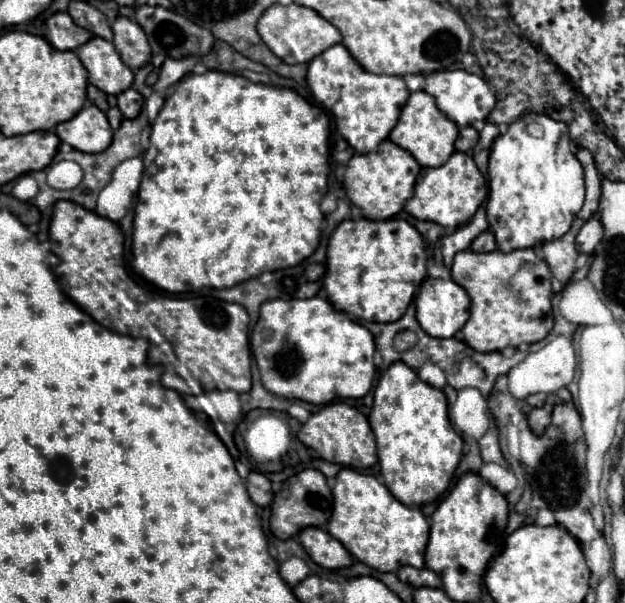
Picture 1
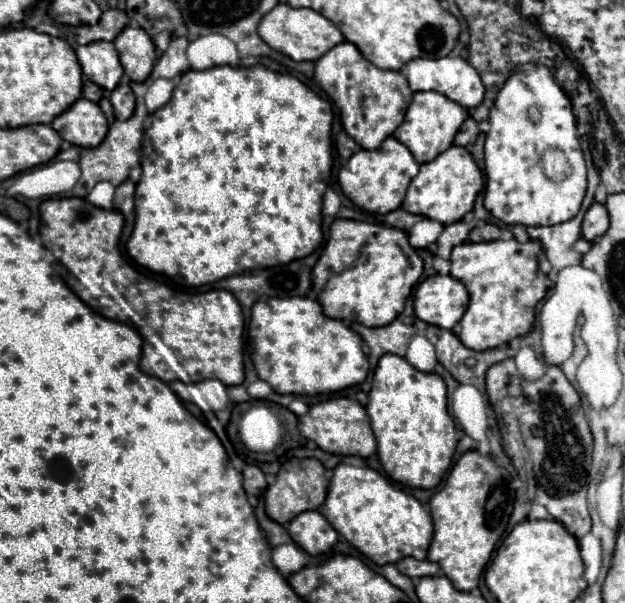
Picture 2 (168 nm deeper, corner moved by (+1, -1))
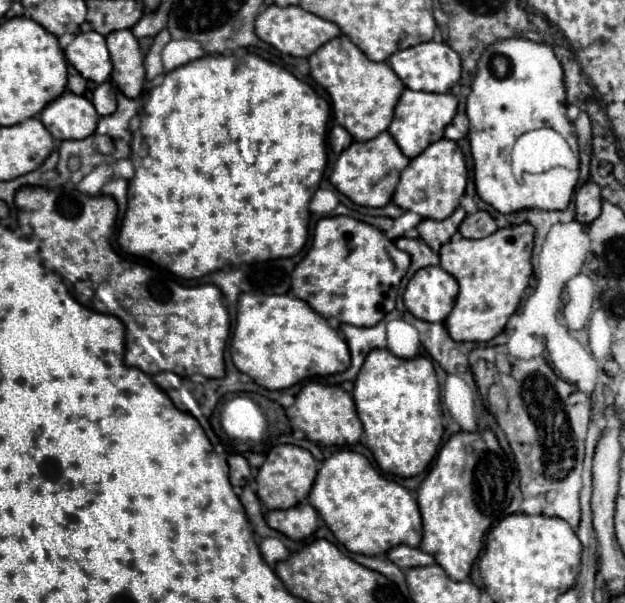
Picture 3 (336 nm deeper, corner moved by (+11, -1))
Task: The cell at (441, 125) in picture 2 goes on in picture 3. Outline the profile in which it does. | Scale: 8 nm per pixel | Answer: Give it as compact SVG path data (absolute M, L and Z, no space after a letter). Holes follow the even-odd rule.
M404 90L400 96L400 102L395 108L394 118L388 134L396 140L404 156L410 160L416 158L420 152L424 152L430 144L440 140L444 136L444 128L452 122L456 114L458 100L454 94L432 94L432 92L414 92L414 90Z

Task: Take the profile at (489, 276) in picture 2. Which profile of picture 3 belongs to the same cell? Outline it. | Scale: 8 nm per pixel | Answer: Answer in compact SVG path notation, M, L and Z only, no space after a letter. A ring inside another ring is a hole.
M530 224L502 228L502 230L496 230L492 236L486 236L480 240L454 238L440 248L440 268L444 268L448 274L452 274L460 286L456 304L444 322L452 340L456 340L456 342L488 342L504 330L510 316L518 310L524 290L530 282L532 248L534 248L534 228Z

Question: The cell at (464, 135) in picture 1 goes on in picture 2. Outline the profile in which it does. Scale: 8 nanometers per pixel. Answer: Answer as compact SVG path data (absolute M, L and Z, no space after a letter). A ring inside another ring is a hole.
M468 116L468 118L464 120L464 124L462 124L462 128L458 130L458 134L456 134L456 138L454 138L454 144L456 144L456 146L472 144L472 142L478 138L478 134L480 134L478 122Z

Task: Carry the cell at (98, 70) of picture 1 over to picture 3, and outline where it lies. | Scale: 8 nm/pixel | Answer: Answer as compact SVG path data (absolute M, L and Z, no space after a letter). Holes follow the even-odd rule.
M80 32L66 46L68 62L94 84L102 84L110 78L112 62L106 48L106 38L98 32Z

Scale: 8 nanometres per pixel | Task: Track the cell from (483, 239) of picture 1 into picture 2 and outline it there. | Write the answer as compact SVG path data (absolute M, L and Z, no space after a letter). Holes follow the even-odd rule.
M482 224L482 226L476 226L468 240L472 242L488 242L488 240L498 240L500 238L500 228L496 224Z

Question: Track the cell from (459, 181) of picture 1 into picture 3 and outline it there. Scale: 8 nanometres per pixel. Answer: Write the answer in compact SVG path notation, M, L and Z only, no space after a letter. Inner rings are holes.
M442 138L430 144L420 156L410 160L408 168L404 168L400 176L400 184L396 186L392 202L402 210L418 212L422 218L444 220L460 206L460 198L464 196L466 190L466 178L468 170L462 150L458 148L456 142Z

